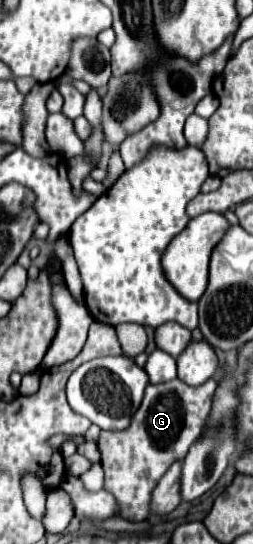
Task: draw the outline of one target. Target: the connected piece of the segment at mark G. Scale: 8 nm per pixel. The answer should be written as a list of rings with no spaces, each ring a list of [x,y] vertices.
[[[171,379],[159,385],[147,385],[143,401],[131,419],[127,431],[101,431],[99,433],[99,451],[101,465],[105,471],[105,489],[119,499],[119,517],[127,521],[145,521],[151,513],[151,489],[177,459],[183,459],[189,447],[201,435],[201,429],[207,423],[211,397],[215,393],[215,379],[205,381],[203,385],[191,387],[179,379]]]

